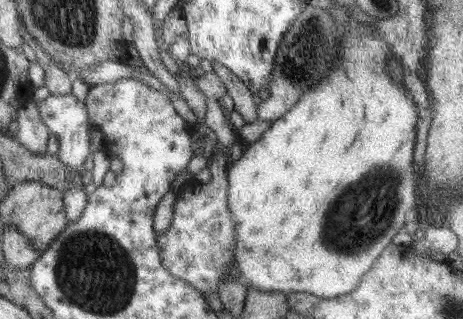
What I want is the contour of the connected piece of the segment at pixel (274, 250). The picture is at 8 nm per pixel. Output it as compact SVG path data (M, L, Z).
M355 20L349 22L348 36L338 39L336 54L340 60L324 76L324 80L307 90L304 90L300 100L292 106L292 110L282 115L282 118L271 123L270 128L253 143L250 143L238 161L232 162L227 168L228 206L236 224L236 241L234 241L234 264L242 278L242 282L249 288L264 290L268 293L308 293L314 296L331 299L348 294L360 284L362 276L372 268L381 252L392 243L392 238L404 230L406 219L416 211L416 172L412 168L414 146L416 144L416 124L418 120L418 106L412 98L408 88L399 85L388 74L388 59L395 56L390 50L388 42L380 39L372 32L370 26L359 24Z

